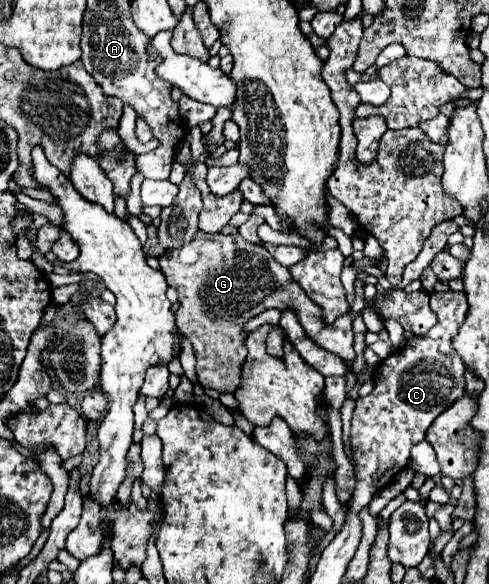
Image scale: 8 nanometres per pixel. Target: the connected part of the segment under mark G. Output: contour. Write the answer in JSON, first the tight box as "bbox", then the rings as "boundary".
{"bbox":[158,230,356,392],"boundary":[[[198,230],[192,242],[168,250],[158,258],[166,282],[178,290],[180,308],[176,312],[176,324],[194,346],[200,384],[218,392],[236,392],[242,362],[248,354],[244,344],[248,332],[244,332],[244,324],[268,308],[284,310],[288,304],[296,308],[306,334],[320,348],[342,358],[348,372],[352,372],[356,358],[352,348],[352,322],[356,314],[344,314],[332,328],[324,328],[324,324],[320,324],[320,308],[300,292],[300,286],[292,280],[288,268],[278,264],[272,256],[268,256],[268,268],[238,268],[236,260],[242,254],[240,242],[240,236],[226,236],[220,232],[204,234]]]}

